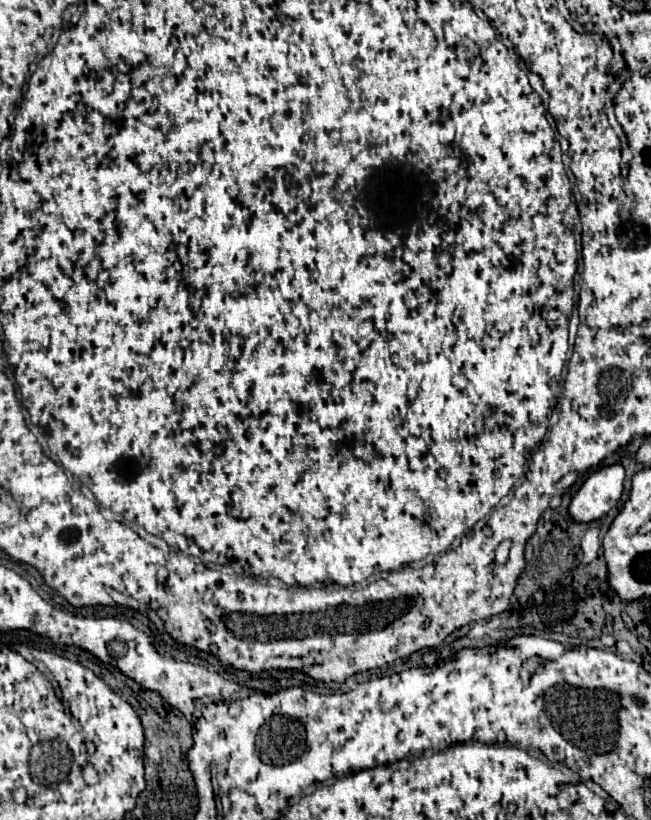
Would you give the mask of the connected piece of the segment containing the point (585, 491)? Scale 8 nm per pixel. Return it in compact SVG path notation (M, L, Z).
M612 464L596 470L582 484L570 504L570 516L576 522L592 522L602 518L616 506L624 490L624 466Z

